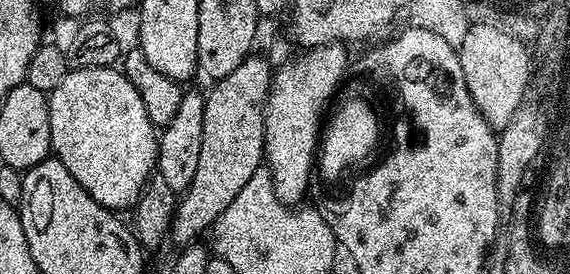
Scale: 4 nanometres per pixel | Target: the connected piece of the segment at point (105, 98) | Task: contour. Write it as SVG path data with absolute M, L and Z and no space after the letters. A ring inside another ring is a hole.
M112 66L103 68L70 69L68 76L48 95L49 119L51 120L52 153L83 184L83 188L100 206L114 212L132 211L137 205L145 183L153 177L157 168L158 131L147 116L147 108L143 108L143 100L139 100L139 92L135 92L135 84L127 80L120 69Z

